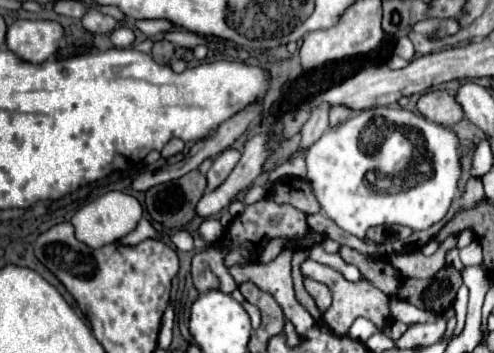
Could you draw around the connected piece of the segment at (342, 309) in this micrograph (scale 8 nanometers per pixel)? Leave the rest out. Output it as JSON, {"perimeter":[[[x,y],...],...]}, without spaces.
{"perimeter":[[[306,259],[302,263],[302,273],[304,277],[310,277],[310,279],[316,279],[320,283],[326,283],[334,295],[334,301],[332,301],[332,307],[328,311],[324,311],[324,323],[332,329],[332,333],[340,335],[340,337],[346,337],[348,335],[348,329],[350,325],[354,323],[356,317],[366,317],[370,319],[378,329],[384,329],[386,325],[390,325],[394,319],[392,319],[392,313],[390,313],[390,297],[386,293],[382,293],[380,289],[376,289],[370,281],[348,281],[340,271],[332,269],[330,265],[322,265],[322,263],[316,263],[312,259]]]}

